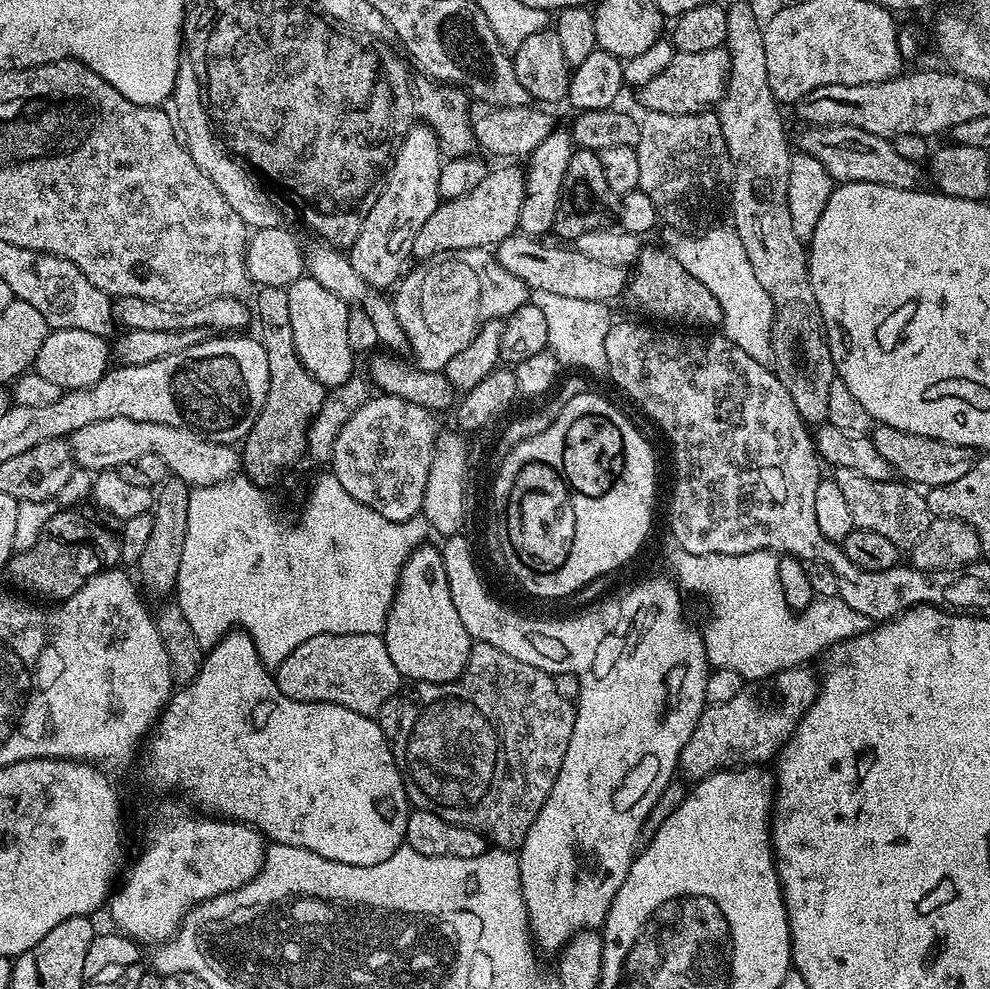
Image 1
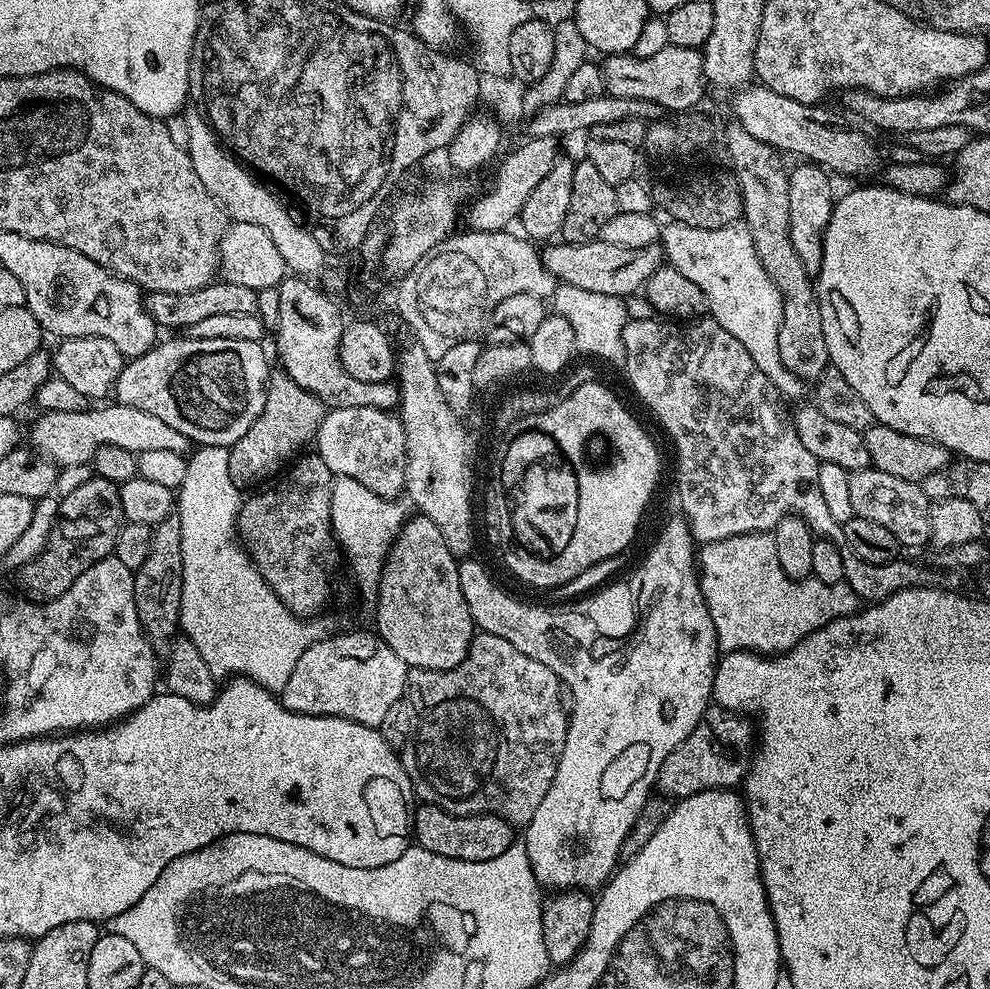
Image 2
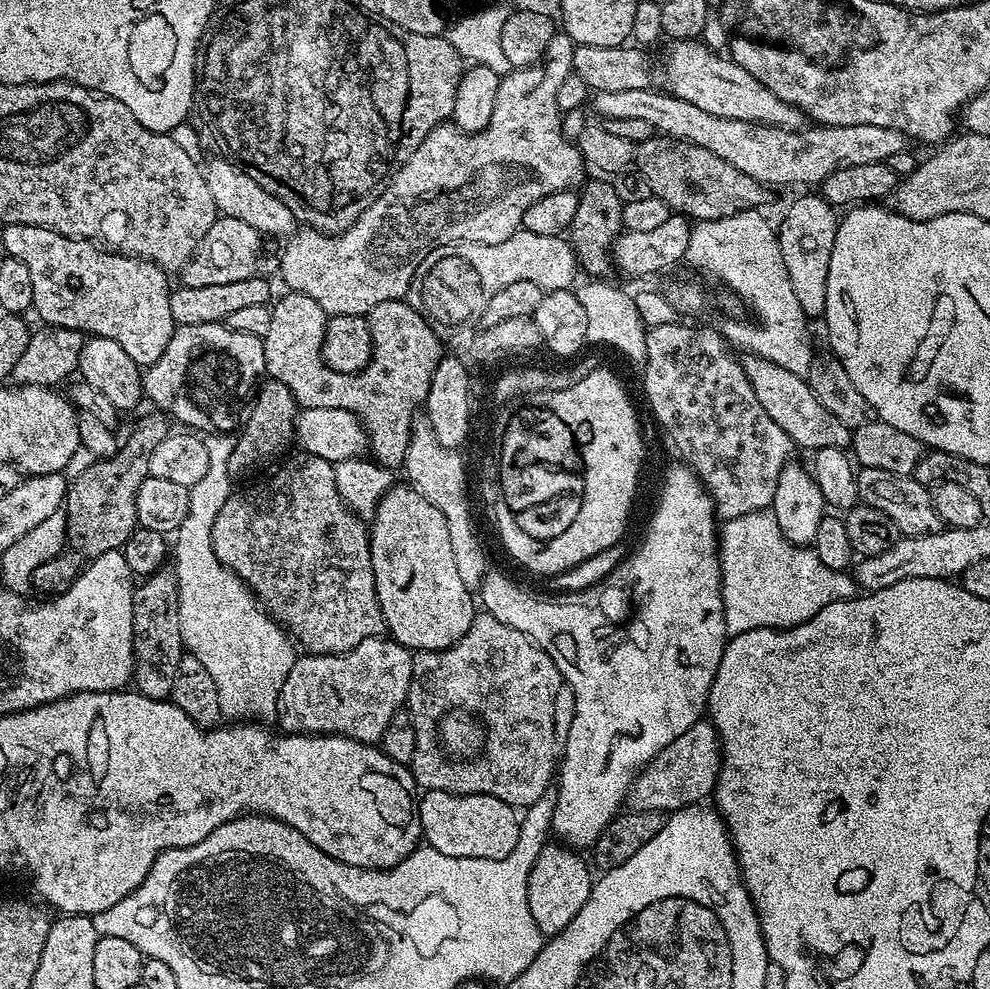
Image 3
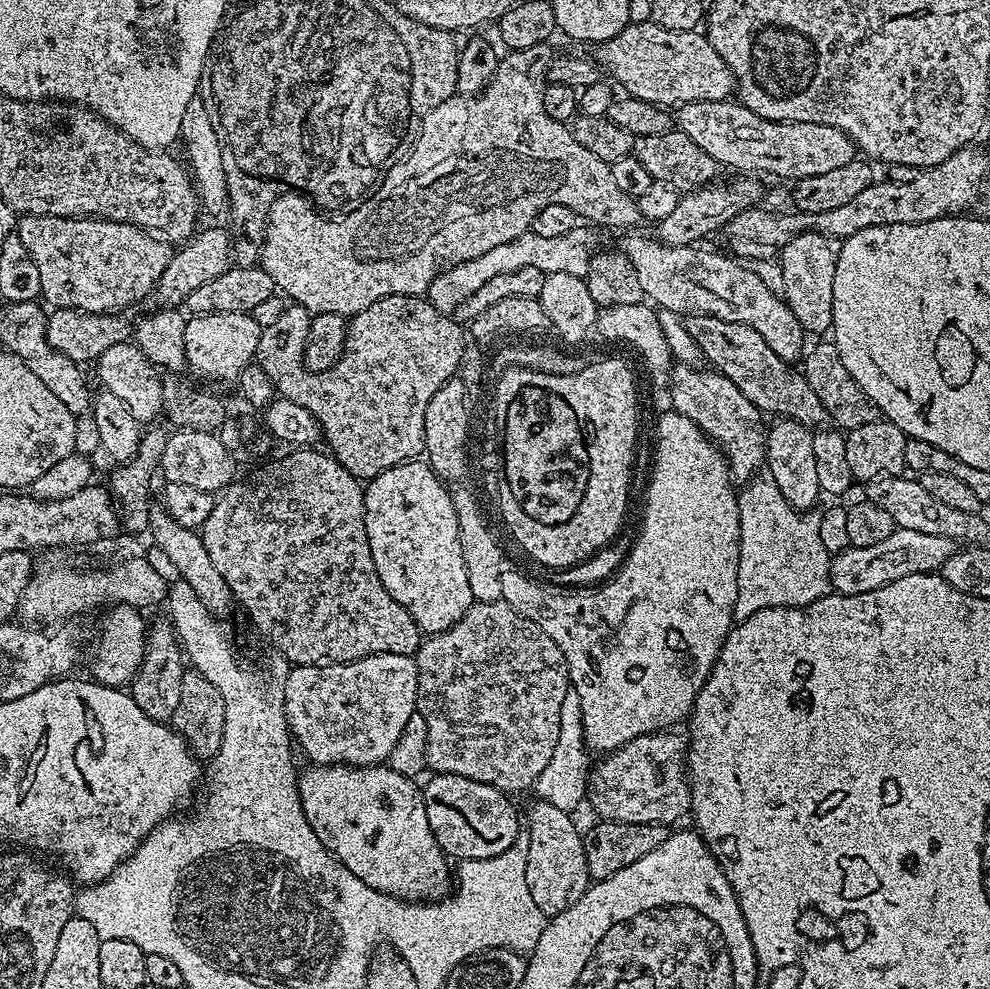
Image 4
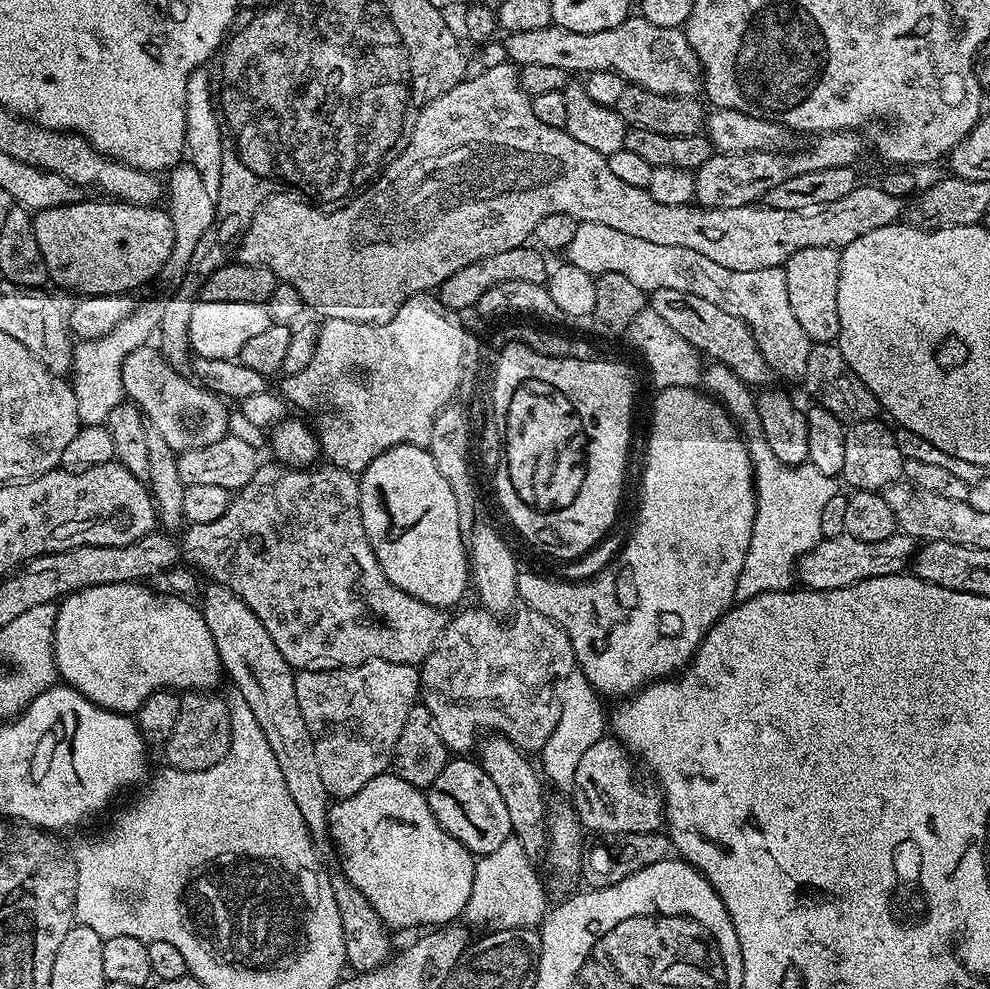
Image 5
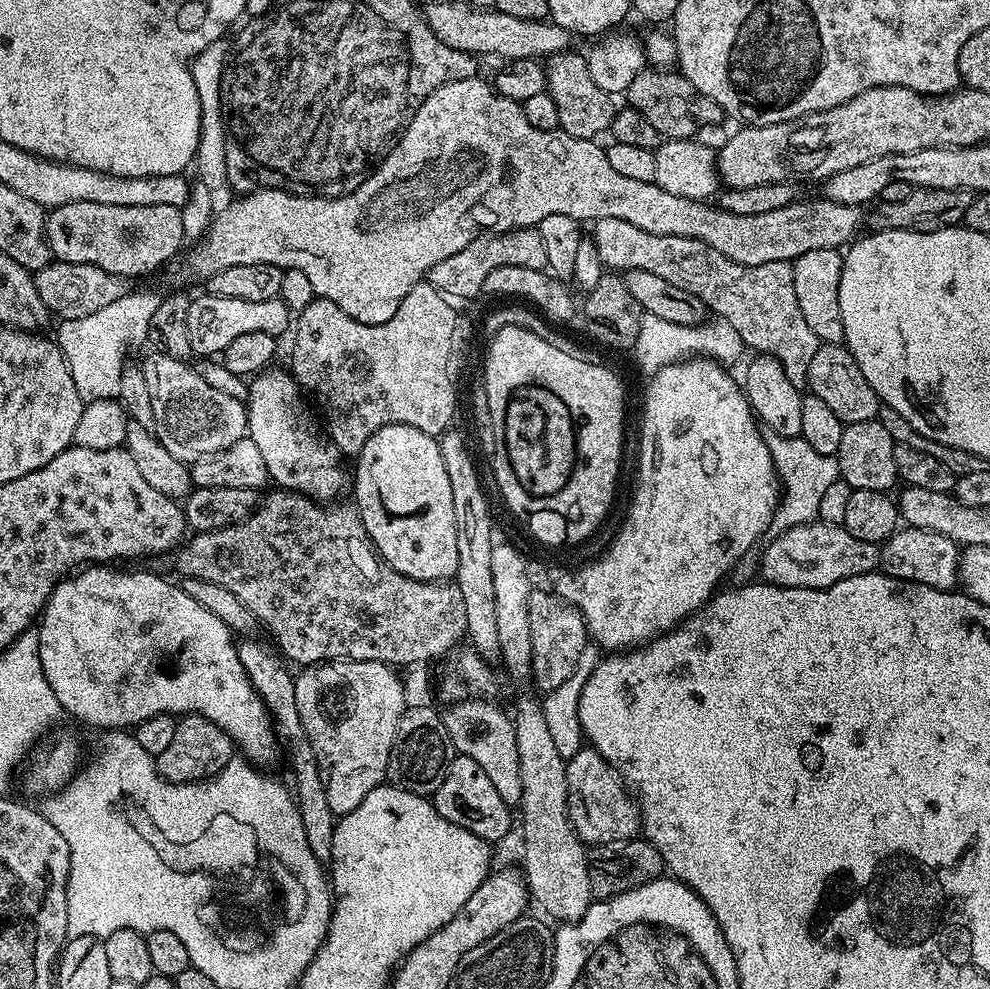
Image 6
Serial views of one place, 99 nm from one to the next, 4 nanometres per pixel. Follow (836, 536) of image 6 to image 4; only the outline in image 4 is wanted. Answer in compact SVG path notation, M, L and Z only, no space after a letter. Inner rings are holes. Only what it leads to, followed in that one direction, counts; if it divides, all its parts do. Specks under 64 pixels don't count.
M896 528L886 538L886 542L878 542L875 546L849 546L846 550L835 553L828 562L828 577L832 583L832 592L846 594L866 594L866 590L878 590L878 586L886 586L890 582L898 582L898 578L906 578L906 574L939 573L940 568L958 549L957 541L942 538L939 534L922 534L918 530Z

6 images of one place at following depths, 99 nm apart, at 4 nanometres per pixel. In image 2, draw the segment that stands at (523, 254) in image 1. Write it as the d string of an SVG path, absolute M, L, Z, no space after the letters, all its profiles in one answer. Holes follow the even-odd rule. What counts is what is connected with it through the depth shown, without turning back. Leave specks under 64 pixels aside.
M597 238L588 240L585 244L552 242L545 248L548 249L540 252L540 260L559 283L578 286L578 290L594 290L594 294L610 294L621 298L628 298L631 292L636 292L639 288L641 291L666 260L659 243L630 250L626 246L614 246Z

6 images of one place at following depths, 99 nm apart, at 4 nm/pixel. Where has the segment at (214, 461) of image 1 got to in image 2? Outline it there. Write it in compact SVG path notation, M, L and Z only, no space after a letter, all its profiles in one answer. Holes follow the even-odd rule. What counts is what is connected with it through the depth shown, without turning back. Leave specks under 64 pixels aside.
M108 403L82 412L45 412L37 415L37 420L32 424L31 447L60 468L91 464L96 451L107 444L133 454L146 450L189 451L189 440L178 434L174 426L162 422L162 418L146 414L146 410L138 410L129 404Z

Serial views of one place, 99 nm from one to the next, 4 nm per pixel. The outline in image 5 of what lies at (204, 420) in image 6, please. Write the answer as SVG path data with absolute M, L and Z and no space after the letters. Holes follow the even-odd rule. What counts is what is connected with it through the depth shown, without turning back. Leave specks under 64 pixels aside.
M145 346L131 352L126 358L126 362L122 362L122 386L125 397L140 407L146 420L154 425L163 438L166 438L167 445L172 447L177 454L198 450L202 446L210 446L222 437L229 435L228 408L226 406L228 404L220 396L209 392L197 383L195 379L175 373L168 365L167 358L160 353L159 347Z

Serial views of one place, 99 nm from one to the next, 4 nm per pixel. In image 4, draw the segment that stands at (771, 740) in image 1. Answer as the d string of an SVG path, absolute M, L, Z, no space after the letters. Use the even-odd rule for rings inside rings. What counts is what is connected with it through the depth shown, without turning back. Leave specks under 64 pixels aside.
M661 730L658 732L649 732L646 736L639 736L634 738L630 742L620 745L620 747L615 748L613 752L607 753L603 758L591 765L588 774L588 794L586 797L587 803L590 805L592 803L592 808L597 812L599 819L601 821L613 820L616 823L648 823L648 824L664 824L664 825L675 825L675 820L680 820L689 815L690 809L692 807L692 789L688 786L688 774L686 771L686 757L688 754L688 742L683 735L680 736L676 733L676 730Z

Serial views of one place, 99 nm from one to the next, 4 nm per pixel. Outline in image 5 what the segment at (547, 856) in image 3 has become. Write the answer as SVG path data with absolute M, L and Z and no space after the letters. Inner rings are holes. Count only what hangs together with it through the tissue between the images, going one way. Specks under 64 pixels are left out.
M488 734L479 741L478 763L486 774L490 774L498 794L502 794L502 802L506 802L506 810L510 814L512 836L522 842L522 850L531 858L543 857L548 846L548 806L544 800L545 781L538 771L537 765L532 764L529 757L514 742L499 734Z

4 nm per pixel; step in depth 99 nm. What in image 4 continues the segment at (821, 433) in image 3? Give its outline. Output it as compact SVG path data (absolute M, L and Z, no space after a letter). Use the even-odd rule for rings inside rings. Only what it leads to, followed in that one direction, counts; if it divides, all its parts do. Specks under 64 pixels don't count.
M692 314L687 320L688 336L700 347L701 354L712 363L709 365L726 378L730 378L730 382L734 382L734 386L738 386L738 390L742 390L742 394L746 394L746 398L750 398L750 402L754 402L754 406L760 409L761 413L773 412L771 414L773 417L793 420L809 426L820 426L828 420L822 402L818 402L818 394L810 390L810 382L806 382L803 371L789 361L778 358L778 354L774 354L774 350L766 346L766 338L762 338L758 330L754 330L749 324L730 322L726 318L717 316Z

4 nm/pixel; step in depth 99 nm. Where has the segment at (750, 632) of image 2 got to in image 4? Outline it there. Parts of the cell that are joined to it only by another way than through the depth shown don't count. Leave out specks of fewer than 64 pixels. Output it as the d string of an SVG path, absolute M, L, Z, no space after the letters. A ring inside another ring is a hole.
M757 474L738 492L740 511L740 549L738 550L738 598L734 602L734 618L745 620L758 610L774 606L801 608L818 598L829 595L832 583L828 577L830 553L822 546L822 534L818 534L820 512L791 508L782 498L782 490L767 474Z

